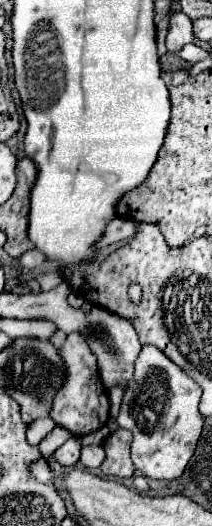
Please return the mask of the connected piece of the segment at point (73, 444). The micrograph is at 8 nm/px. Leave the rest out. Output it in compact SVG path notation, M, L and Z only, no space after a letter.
M71 437L67 443L63 443L57 451L55 451L55 461L59 465L71 467L79 461L79 453L81 453L81 441L77 437Z

